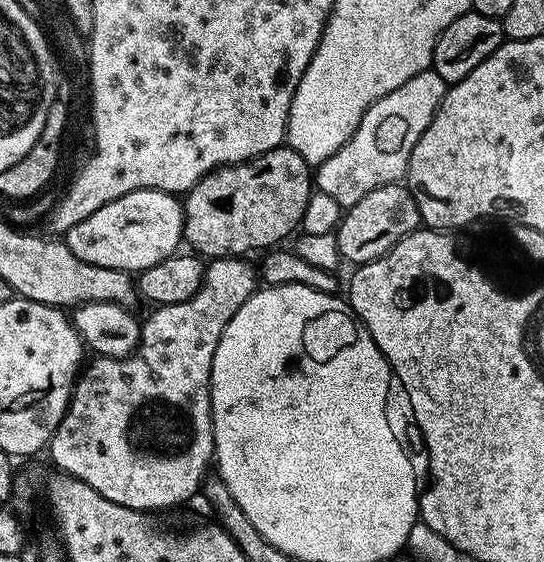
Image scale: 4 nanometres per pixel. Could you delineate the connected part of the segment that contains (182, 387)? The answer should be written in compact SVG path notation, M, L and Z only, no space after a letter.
M217 256L215 258L209 259L207 261L204 277L202 278L202 284L198 286L198 290L194 294L194 298L186 298L186 302L178 302L177 304L161 304L148 316L148 321L145 319L140 326L140 344L136 348L136 351L130 356L125 356L123 360L115 360L109 356L101 356L99 358L93 359L93 364L89 363L87 367L81 371L80 375L76 378L76 387L72 390L72 400L68 403L68 409L66 414L62 418L62 422L58 427L56 427L56 433L52 435L50 441L50 453L52 452L52 460L57 464L59 471L66 476L73 476L78 478L82 482L86 482L86 486L90 486L102 496L102 498L108 498L110 502L116 502L118 506L126 506L127 508L133 508L139 512L147 512L149 514L159 513L159 508L172 508L175 504L184 504L192 495L199 493L201 491L205 476L209 475L210 465L214 460L214 453L216 447L214 446L214 434L212 433L212 359L214 358L214 350L218 346L220 341L220 335L222 330L226 330L226 326L230 322L230 318L234 318L234 314L241 308L242 305L247 302L247 300L255 294L258 290L258 272L255 267L252 268L247 264L247 259L238 256Z

